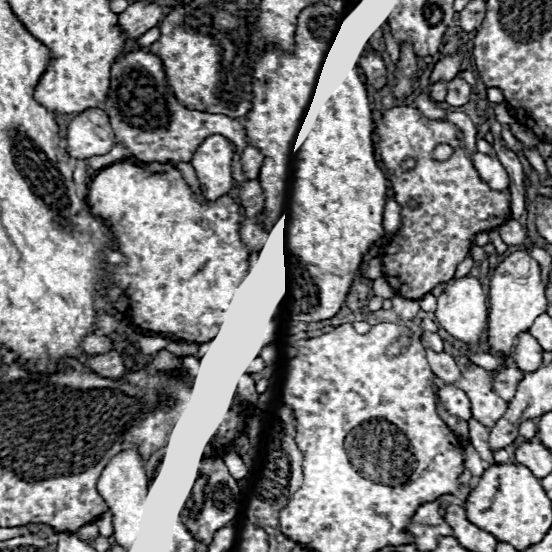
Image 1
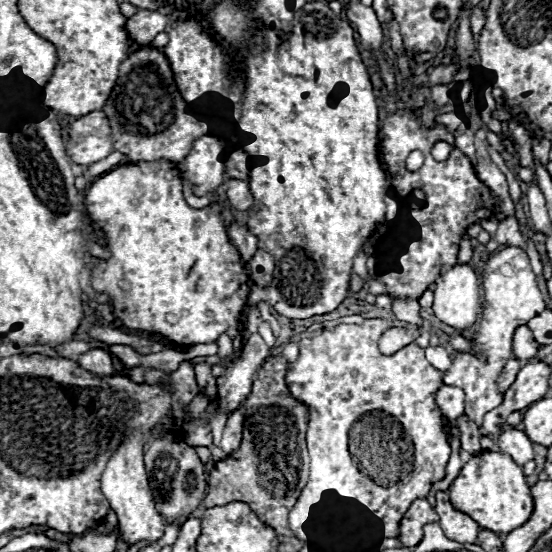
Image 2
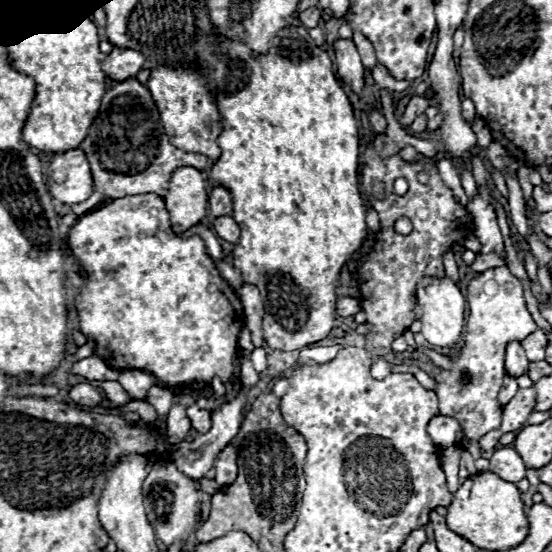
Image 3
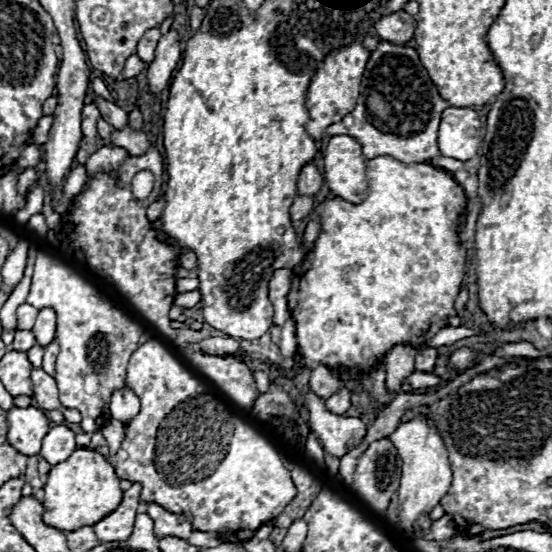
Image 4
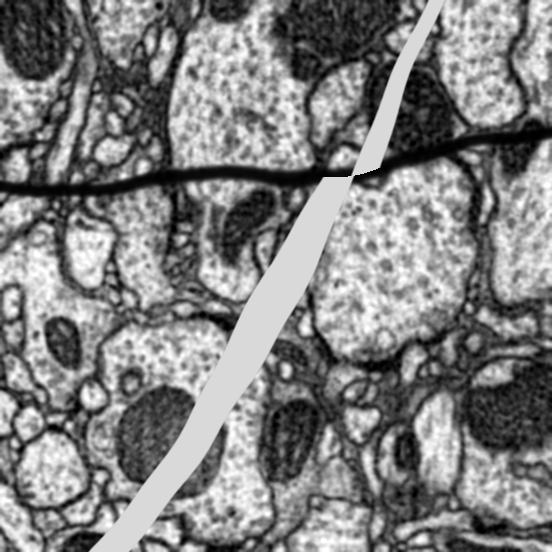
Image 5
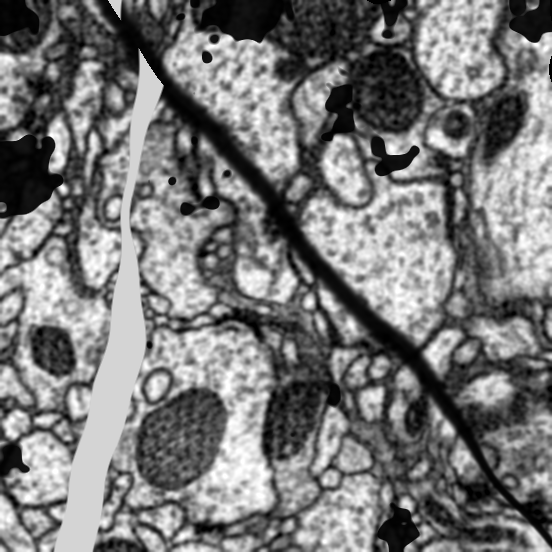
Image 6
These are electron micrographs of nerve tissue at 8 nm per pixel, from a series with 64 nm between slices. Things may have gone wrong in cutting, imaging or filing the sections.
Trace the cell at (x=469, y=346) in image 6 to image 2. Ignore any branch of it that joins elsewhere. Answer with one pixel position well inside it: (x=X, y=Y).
(x=97, y=361)

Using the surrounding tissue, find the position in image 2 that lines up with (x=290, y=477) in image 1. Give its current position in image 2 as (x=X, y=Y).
(x=299, y=477)

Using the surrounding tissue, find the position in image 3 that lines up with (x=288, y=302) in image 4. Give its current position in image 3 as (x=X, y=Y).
(x=247, y=322)

